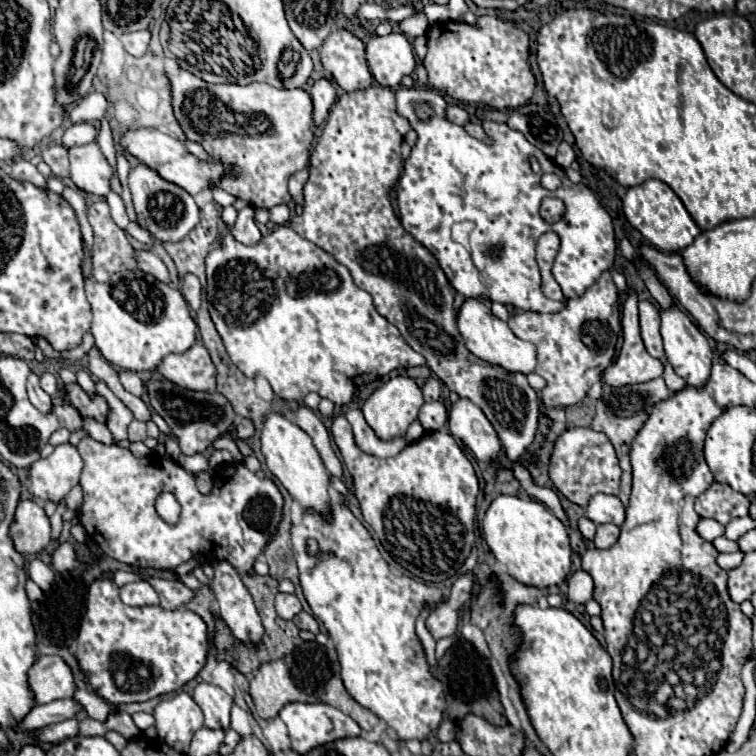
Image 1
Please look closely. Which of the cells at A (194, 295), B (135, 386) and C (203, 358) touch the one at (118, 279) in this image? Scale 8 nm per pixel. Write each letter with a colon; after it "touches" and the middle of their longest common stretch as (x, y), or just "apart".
A: touches (185, 300)
B: touches (128, 369)
C: touches (174, 353)

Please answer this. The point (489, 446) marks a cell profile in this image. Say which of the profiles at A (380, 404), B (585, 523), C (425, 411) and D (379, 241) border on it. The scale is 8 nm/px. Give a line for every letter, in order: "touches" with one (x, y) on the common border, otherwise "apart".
A: apart
B: apart
C: touches (446, 417)
D: touches (485, 417)

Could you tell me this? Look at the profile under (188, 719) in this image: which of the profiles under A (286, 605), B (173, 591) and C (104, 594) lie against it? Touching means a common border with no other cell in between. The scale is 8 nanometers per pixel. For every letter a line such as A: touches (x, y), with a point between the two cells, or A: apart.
A: apart
B: apart
C: touches (172, 693)

